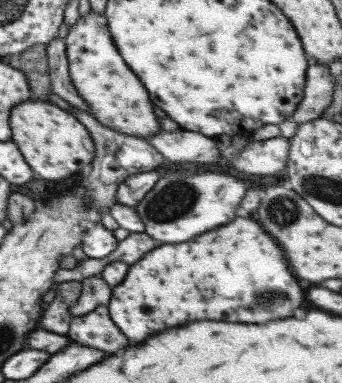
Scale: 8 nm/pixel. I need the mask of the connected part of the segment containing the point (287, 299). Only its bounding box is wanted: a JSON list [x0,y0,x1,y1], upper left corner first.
[108,218,304,342]

